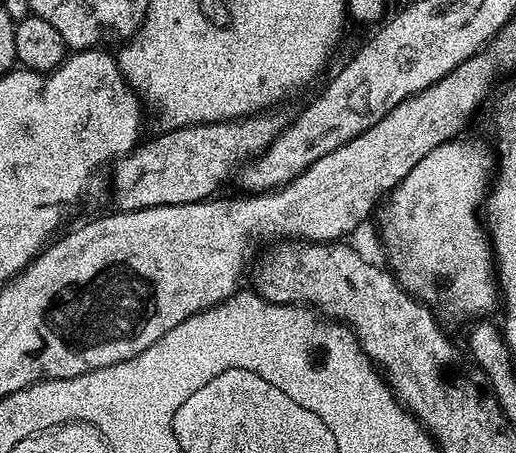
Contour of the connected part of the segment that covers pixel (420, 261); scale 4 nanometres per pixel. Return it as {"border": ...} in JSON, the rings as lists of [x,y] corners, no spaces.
{"border":[[[462,141],[445,142],[432,148],[432,152],[428,152],[428,156],[424,156],[424,160],[400,180],[397,188],[390,191],[381,207],[382,242],[390,257],[389,269],[402,289],[415,296],[431,294],[434,298],[442,297],[443,304],[452,313],[478,320],[489,315],[486,313],[500,302],[494,252],[487,227],[480,217],[480,207],[487,197],[488,183],[492,178],[492,154],[474,142]]]}

